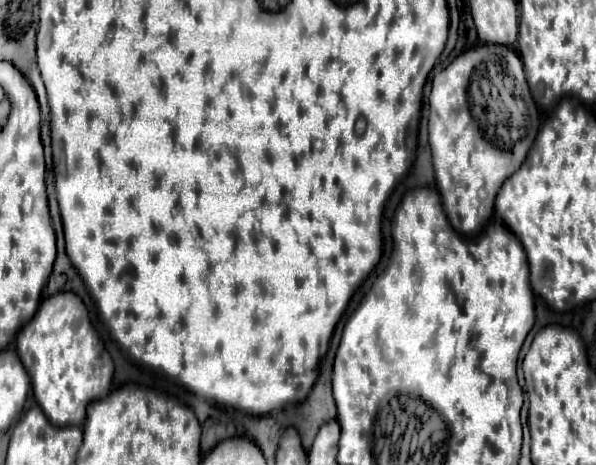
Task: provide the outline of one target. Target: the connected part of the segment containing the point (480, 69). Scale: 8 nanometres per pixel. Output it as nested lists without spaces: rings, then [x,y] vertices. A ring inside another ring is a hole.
[[[477,45],[473,49],[467,49],[433,77],[429,105],[429,145],[433,155],[435,181],[443,199],[447,219],[455,231],[475,233],[483,229],[491,219],[499,187],[507,177],[511,177],[511,173],[515,173],[515,169],[519,169],[541,125],[539,111],[533,103],[533,97],[525,81],[523,61],[515,51],[503,45]]]

